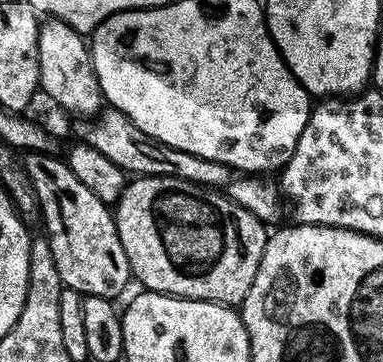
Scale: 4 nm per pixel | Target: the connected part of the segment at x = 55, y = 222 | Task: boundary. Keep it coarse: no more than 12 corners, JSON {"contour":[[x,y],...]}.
{"contour":[[22,156],[64,287],[132,282],[112,208],[62,158]]}

